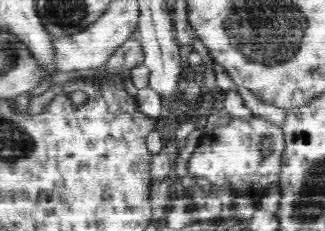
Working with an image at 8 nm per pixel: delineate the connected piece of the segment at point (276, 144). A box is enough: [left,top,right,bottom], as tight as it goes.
[187,116,285,196]

